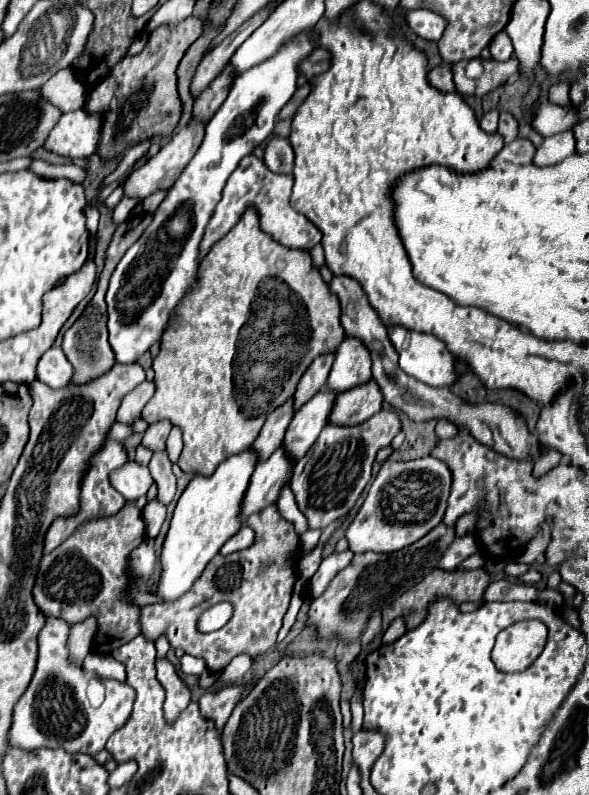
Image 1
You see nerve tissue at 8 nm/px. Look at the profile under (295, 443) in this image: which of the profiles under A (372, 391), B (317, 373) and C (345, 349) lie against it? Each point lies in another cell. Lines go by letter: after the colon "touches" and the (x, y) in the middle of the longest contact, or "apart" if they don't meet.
A: touches (332, 407)
B: touches (310, 398)
C: touches (331, 389)

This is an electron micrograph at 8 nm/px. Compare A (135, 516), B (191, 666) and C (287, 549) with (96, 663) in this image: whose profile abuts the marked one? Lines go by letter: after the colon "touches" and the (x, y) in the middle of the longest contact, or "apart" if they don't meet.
A: touches (100, 654)
B: apart
C: apart

